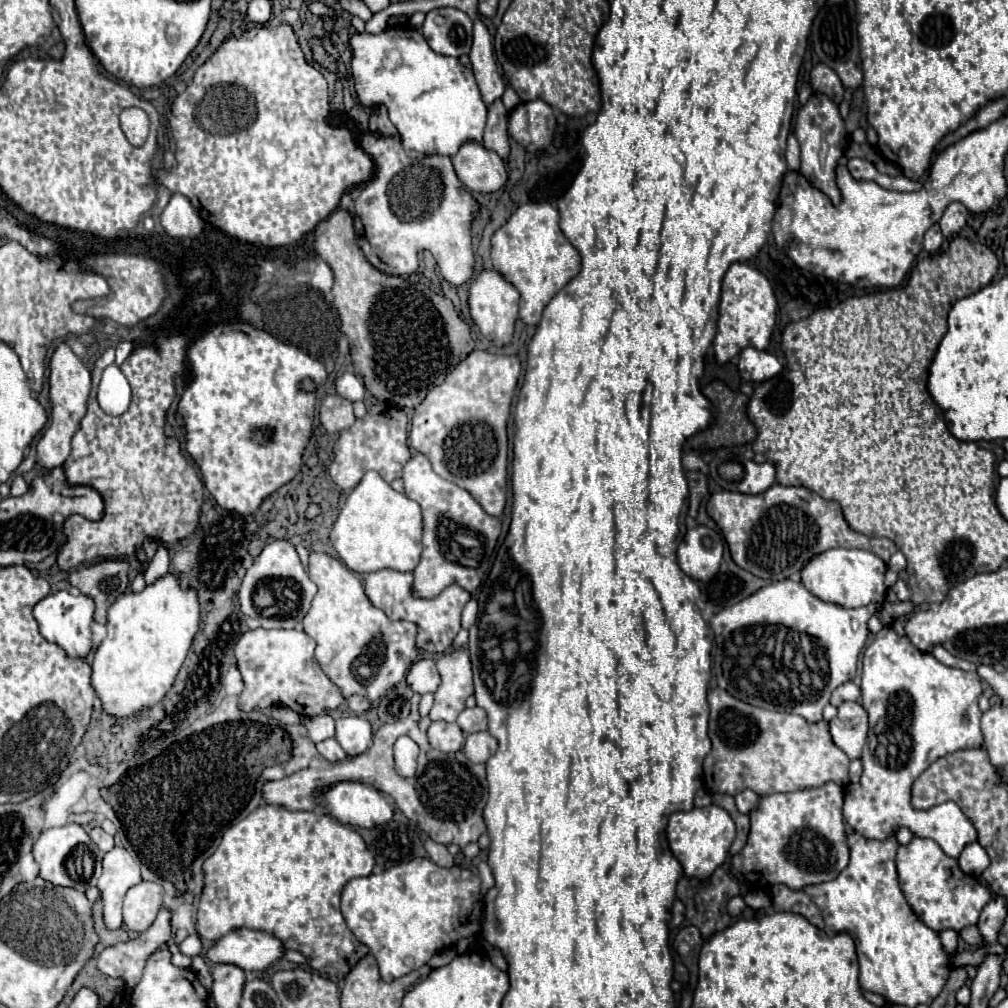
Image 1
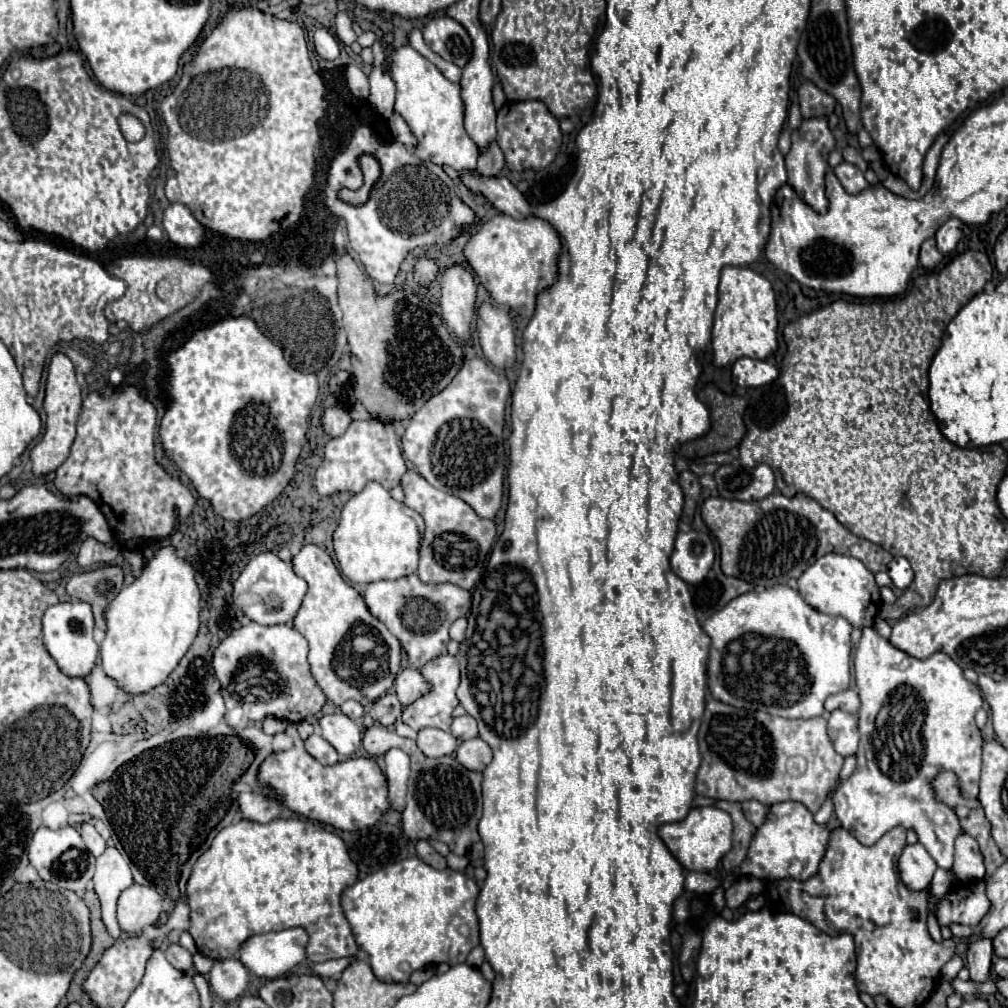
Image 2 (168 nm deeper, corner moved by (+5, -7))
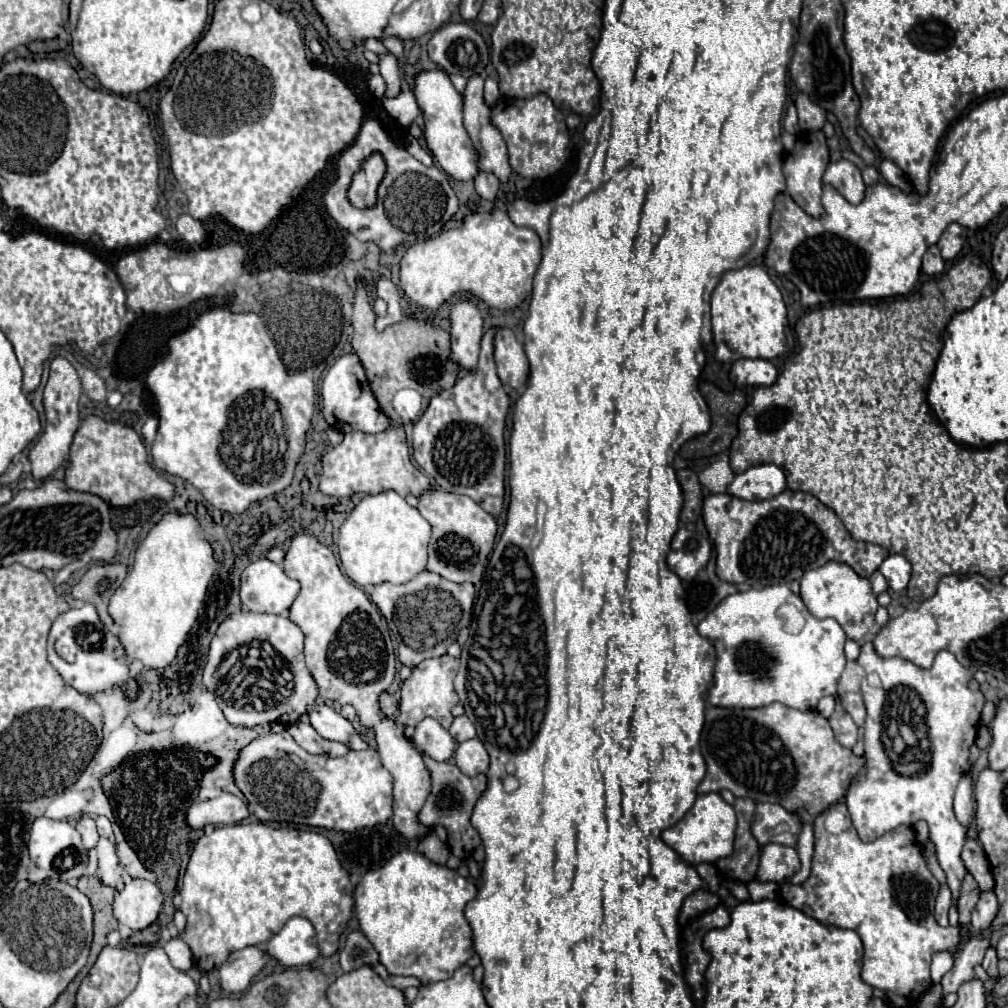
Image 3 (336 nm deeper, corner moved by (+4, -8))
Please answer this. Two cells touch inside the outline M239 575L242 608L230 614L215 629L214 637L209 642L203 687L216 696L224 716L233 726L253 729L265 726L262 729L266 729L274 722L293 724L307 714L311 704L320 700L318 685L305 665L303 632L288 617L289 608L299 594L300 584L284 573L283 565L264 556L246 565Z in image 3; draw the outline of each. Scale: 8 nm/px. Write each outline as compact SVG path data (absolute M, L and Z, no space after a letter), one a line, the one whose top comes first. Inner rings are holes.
M263 556L246 565L240 570L239 575L241 577L239 598L243 609L256 613L289 615L289 608L299 594L300 584L284 573L283 565L276 564Z
M241 608L233 612L215 629L209 642L207 661L203 671L203 687L216 696L226 719L233 726L268 728L271 723L293 724L307 714L311 704L320 700L318 685L305 665L302 630L287 615L256 613Z

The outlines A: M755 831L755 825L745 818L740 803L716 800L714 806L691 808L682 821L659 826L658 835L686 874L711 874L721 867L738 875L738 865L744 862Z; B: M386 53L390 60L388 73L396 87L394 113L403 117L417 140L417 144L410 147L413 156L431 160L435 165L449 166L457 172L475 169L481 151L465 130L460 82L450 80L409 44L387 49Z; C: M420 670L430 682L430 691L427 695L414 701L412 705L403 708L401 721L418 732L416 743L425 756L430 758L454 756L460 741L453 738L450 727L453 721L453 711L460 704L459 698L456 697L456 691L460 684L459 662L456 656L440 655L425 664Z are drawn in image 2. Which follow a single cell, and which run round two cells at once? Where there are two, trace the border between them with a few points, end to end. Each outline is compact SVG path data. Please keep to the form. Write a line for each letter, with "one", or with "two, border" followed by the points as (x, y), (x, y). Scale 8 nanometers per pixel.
A: two, border (714, 805), (728, 813), (732, 824), (732, 843), (721, 858), (721, 866)
B: one
C: two, border (449, 730), (424, 726), (418, 732)

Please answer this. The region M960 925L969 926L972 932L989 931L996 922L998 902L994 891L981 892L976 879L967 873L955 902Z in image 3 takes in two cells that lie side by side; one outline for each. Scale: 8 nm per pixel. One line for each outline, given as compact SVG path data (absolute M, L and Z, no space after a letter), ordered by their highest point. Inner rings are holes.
M967 873L960 887L958 901L956 901L959 913L960 925L971 924L971 912L978 903L981 891L979 890L976 879Z
M994 891L981 892L978 903L973 912L971 912L970 930L975 931L989 931L996 922L998 912L998 902L996 893Z

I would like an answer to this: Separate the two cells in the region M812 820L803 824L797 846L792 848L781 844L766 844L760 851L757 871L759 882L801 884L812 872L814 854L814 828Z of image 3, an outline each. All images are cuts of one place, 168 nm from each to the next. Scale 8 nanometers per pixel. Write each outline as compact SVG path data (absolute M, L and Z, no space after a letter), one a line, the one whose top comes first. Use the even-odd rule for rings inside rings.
M807 820L803 824L802 832L798 836L798 844L796 844L796 849L800 858L800 870L792 876L792 878L787 878L785 883L789 884L801 884L805 882L812 872L812 856L814 854L814 828L812 820Z
M766 844L760 851L760 862L757 871L759 882L778 882L785 883L784 880L792 878L800 870L800 858L796 847L781 846L781 844Z

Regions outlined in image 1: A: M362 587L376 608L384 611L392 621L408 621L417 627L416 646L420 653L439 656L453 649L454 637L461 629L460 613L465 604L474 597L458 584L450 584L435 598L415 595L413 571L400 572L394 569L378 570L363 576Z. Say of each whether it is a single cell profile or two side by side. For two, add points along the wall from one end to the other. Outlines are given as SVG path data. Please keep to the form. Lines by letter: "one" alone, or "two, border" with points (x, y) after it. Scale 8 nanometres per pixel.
A: one

